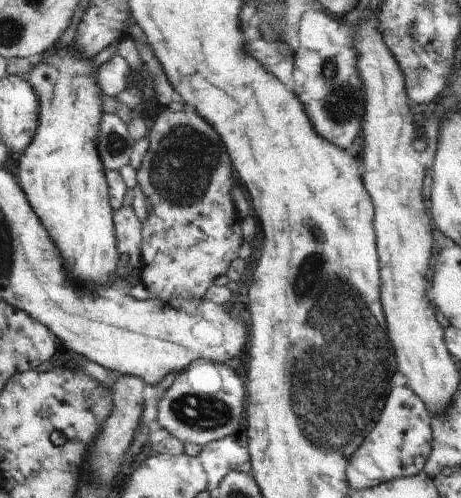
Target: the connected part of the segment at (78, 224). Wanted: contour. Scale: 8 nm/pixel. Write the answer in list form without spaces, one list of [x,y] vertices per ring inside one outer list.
[[[74,44],[63,48],[50,48],[39,58],[32,64],[28,80],[38,98],[38,128],[28,148],[19,156],[19,185],[25,192],[32,210],[36,212],[40,224],[46,228],[50,240],[58,248],[64,269],[74,278],[74,282],[80,282],[76,285],[86,286],[94,282],[96,286],[111,286],[124,260],[118,256],[116,248],[113,210],[108,202],[105,168],[98,156],[98,142],[96,142],[100,120],[104,114],[101,98],[103,93],[96,82],[98,70],[94,59],[88,60],[80,56],[74,50]]]

